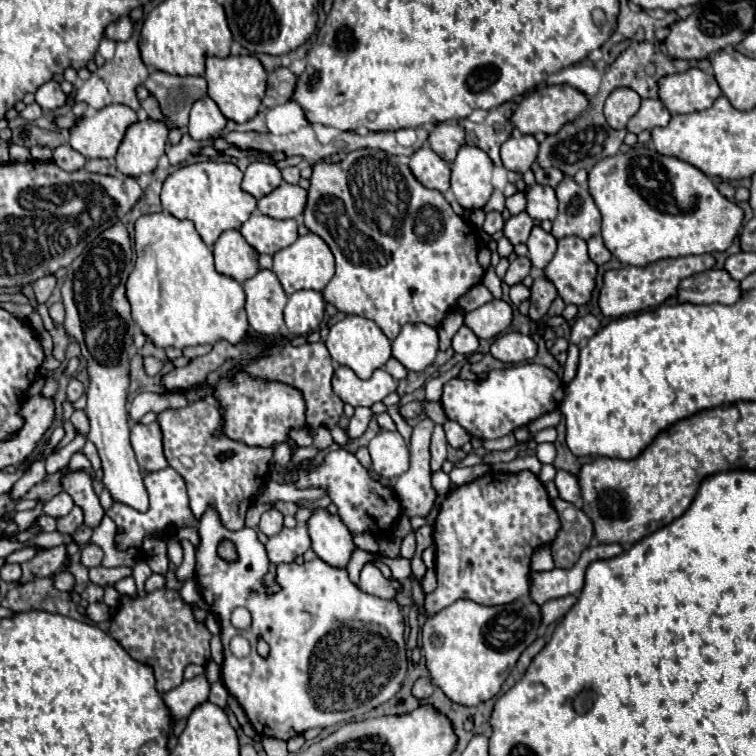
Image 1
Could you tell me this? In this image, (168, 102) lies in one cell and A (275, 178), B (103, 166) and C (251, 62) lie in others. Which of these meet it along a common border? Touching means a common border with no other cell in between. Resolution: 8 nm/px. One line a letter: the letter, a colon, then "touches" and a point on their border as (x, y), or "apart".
A: apart
B: apart
C: touches (206, 83)

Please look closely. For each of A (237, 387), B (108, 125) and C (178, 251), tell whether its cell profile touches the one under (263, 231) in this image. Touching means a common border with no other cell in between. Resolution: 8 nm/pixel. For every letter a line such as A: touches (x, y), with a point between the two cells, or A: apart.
A: apart
B: apart
C: apart

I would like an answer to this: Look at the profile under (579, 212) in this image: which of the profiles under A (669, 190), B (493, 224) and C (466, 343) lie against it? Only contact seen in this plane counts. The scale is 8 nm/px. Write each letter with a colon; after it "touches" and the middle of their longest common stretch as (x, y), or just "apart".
A: touches (597, 207)
B: apart
C: apart

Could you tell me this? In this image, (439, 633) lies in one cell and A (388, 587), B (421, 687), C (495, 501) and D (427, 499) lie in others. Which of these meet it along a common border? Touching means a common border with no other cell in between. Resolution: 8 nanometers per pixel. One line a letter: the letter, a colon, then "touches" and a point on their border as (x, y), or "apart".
A: apart
B: touches (431, 680)
C: touches (478, 603)
D: apart

